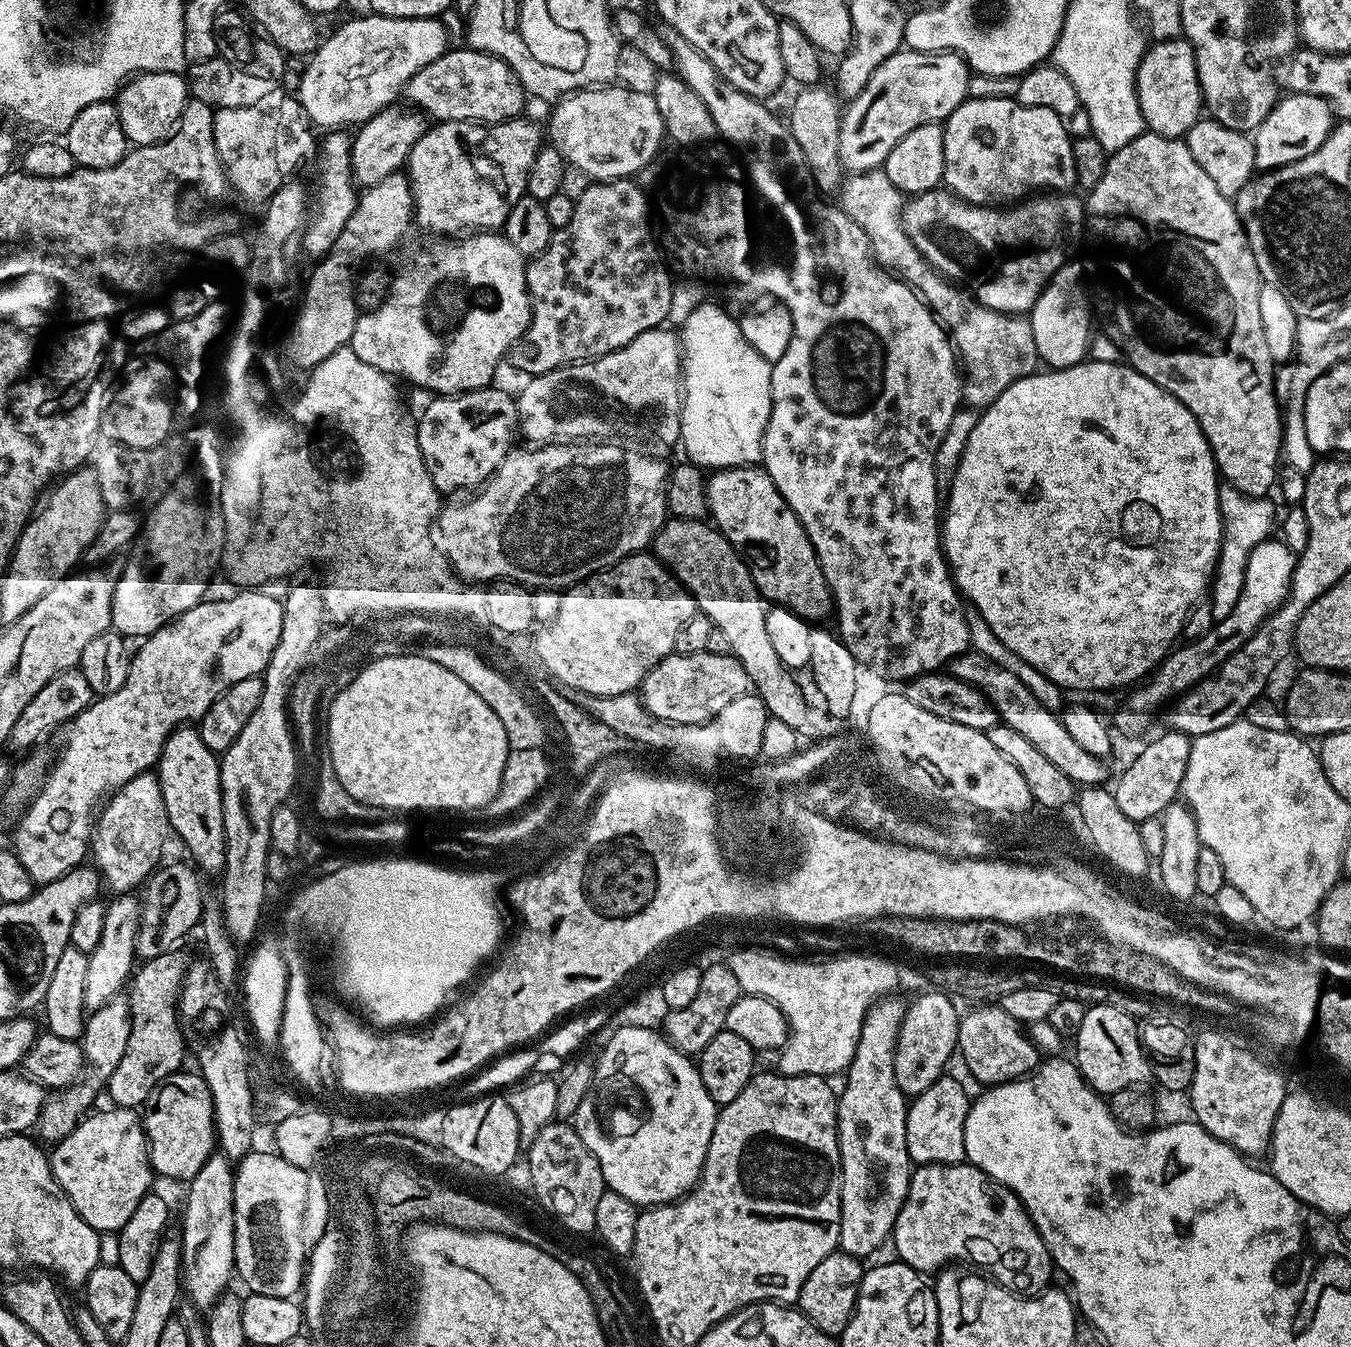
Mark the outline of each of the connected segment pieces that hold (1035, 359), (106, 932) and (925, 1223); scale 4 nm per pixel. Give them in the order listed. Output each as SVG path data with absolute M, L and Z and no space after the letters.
M882 168L847 177L838 194L838 204L845 214L864 230L876 263L911 285L945 327L953 340L963 373L961 399L967 407L979 410L997 400L1002 390L1014 381L1031 376L1040 359L1029 319L992 311L970 297L929 266L905 232L903 212L905 195L897 190Z
M120 894L115 897L116 901L108 904L106 923L102 926L98 946L94 946L94 950L88 953L85 1009L101 1008L110 998L119 995L129 983L138 960L136 935L140 925L140 900L134 897L132 894Z
M967 1162L919 1165L910 1178L906 1202L902 1202L902 1210L898 1210L891 1238L897 1246L899 1263L910 1266L921 1274L936 1272L951 1260L964 1260L969 1256L974 1263L992 1268L991 1275L1003 1287L1021 1296L1038 1296L1053 1283L1052 1255L1048 1253L1038 1230L1032 1225L1031 1218L1024 1210L1024 1203L1005 1184L990 1179L978 1166Z

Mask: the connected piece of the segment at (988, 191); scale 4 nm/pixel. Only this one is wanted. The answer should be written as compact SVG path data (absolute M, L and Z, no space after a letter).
M967 98L956 110L943 121L944 125L944 178L943 187L959 200L968 204L982 204L985 206L1004 206L1017 198L1024 198L1033 190L1068 190L1076 184L1074 174L1074 154L1072 153L1073 137L1068 134L1067 123L1054 110L1046 110L1046 106L1022 106L1015 98Z

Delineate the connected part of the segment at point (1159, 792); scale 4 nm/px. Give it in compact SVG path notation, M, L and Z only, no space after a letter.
M1175 730L1150 741L1119 776L1112 791L1122 814L1136 823L1148 817L1163 815L1166 806L1175 803L1179 797L1182 778L1185 777L1186 763L1189 762L1191 737Z

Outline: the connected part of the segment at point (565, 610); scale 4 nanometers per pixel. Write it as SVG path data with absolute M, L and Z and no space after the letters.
M647 551L563 589L558 614L534 639L534 656L557 685L587 694L636 692L646 674L676 651L674 638L697 612L696 599Z

